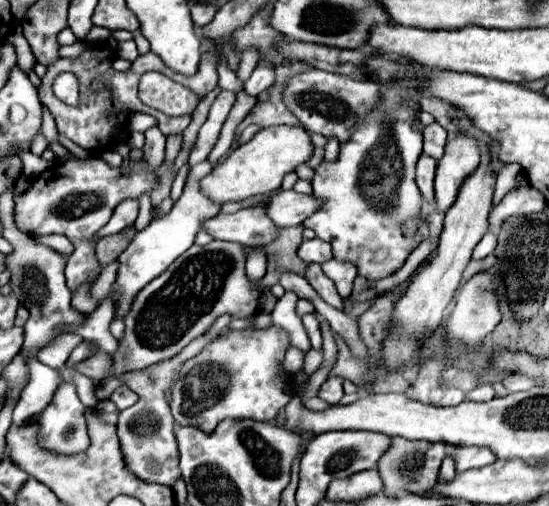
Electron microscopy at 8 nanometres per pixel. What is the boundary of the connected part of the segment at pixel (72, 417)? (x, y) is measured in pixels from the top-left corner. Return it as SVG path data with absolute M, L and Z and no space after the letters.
M64 382L56 390L50 406L42 412L42 416L38 420L38 444L40 444L40 448L44 448L48 452L62 452L62 454L84 452L90 446L84 410L86 410L86 406L80 402L80 398L76 394L76 386Z

